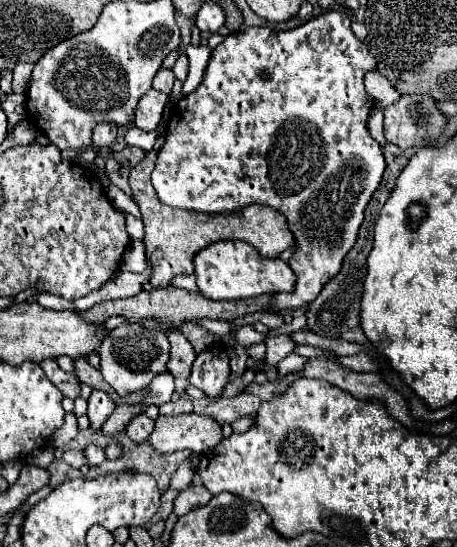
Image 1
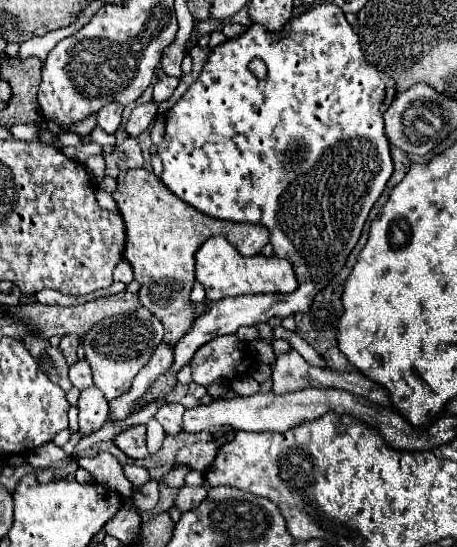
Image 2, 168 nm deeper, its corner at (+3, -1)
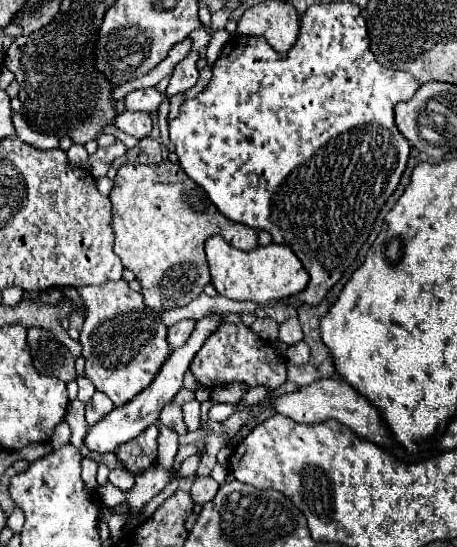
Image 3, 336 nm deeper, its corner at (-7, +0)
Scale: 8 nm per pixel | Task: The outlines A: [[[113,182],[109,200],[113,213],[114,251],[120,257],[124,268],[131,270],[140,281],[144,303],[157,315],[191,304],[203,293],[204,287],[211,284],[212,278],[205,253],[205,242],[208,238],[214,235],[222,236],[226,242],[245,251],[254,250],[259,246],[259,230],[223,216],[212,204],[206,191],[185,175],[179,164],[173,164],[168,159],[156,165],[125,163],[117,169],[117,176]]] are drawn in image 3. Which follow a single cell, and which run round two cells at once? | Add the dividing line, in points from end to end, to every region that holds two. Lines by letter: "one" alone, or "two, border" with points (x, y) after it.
A: one

